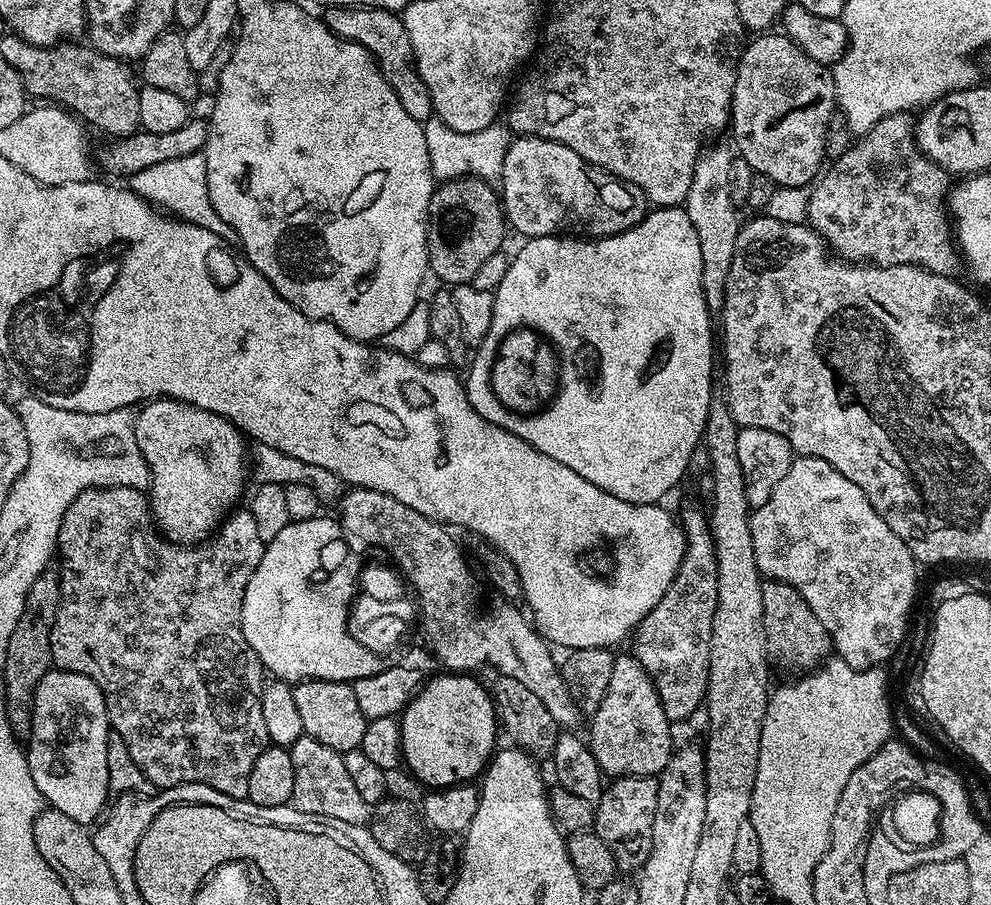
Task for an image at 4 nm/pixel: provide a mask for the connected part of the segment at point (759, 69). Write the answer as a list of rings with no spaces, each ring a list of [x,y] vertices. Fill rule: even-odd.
[[[772,34],[757,35],[760,37],[741,51],[740,60],[736,63],[730,133],[736,139],[734,148],[739,159],[741,156],[753,168],[753,173],[770,178],[782,188],[803,188],[821,175],[826,164],[827,123],[838,108],[832,68],[802,54],[802,50],[787,36],[768,35]]]

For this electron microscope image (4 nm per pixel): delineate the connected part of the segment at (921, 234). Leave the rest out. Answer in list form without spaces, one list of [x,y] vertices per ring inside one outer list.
[[[899,112],[882,118],[882,122],[863,133],[841,157],[831,161],[830,167],[811,189],[807,223],[839,259],[882,268],[916,264],[927,272],[955,277],[959,268],[961,271],[962,257],[954,239],[950,212],[946,207],[950,196],[948,180],[949,173],[938,167],[916,145],[913,117],[909,113]]]

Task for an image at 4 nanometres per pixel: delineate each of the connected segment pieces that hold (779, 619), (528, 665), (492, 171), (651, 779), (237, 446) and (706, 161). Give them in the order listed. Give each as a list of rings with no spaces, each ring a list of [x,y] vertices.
[[[777,580],[762,583],[762,614],[766,626],[768,651],[771,659],[795,674],[807,674],[820,667],[833,655],[832,635],[818,622],[814,610],[798,594],[798,590],[789,584]]]
[[[352,488],[345,491],[339,501],[340,508],[339,523],[349,537],[357,536],[376,548],[385,548],[392,555],[391,563],[398,569],[400,576],[406,581],[407,587],[416,591],[415,603],[418,605],[419,623],[424,623],[424,636],[427,647],[432,655],[436,657],[445,669],[456,674],[464,674],[469,670],[476,670],[479,664],[488,664],[495,671],[506,674],[510,678],[522,682],[539,698],[550,710],[550,715],[556,719],[557,725],[564,730],[579,729],[582,713],[576,705],[576,699],[572,697],[572,691],[568,689],[568,683],[564,681],[564,674],[561,665],[556,664],[552,657],[553,649],[547,640],[536,631],[533,621],[520,618],[521,609],[517,605],[503,605],[500,609],[490,607],[488,610],[474,610],[474,598],[471,593],[471,583],[468,581],[467,572],[457,556],[456,550],[452,547],[452,541],[445,535],[448,530],[438,520],[431,520],[418,510],[410,510],[410,506],[402,506],[398,498],[390,498],[390,494],[382,494],[378,490],[369,488]]]
[[[438,118],[423,121],[426,146],[430,154],[430,166],[437,181],[457,180],[459,176],[475,176],[478,180],[495,181],[502,170],[510,132],[499,123],[477,132],[459,132]]]
[[[617,776],[605,787],[594,805],[594,831],[610,848],[610,854],[614,856],[616,867],[621,873],[632,874],[643,868],[652,849],[654,810],[658,810],[656,781],[655,776]]]
[[[157,398],[136,412],[136,441],[152,475],[150,516],[155,527],[169,541],[181,546],[195,546],[209,539],[221,521],[239,505],[236,503],[244,492],[244,483],[250,480],[250,448],[244,433],[225,416],[195,408],[184,400]]]
[[[716,144],[713,148],[708,146],[701,151],[700,157],[697,158],[696,165],[694,166],[694,182],[690,182],[690,190],[688,191],[688,199],[686,201],[686,211],[690,214],[690,222],[694,222],[694,231],[698,234],[698,243],[702,245],[702,290],[706,294],[706,306],[708,307],[708,311],[713,314],[720,314],[724,311],[726,278],[730,274],[730,262],[734,262],[734,246],[738,242],[738,234],[742,227],[742,219],[740,220],[739,214],[736,213],[736,204],[732,201],[732,156],[734,160],[734,152],[729,145],[728,148],[724,144]]]

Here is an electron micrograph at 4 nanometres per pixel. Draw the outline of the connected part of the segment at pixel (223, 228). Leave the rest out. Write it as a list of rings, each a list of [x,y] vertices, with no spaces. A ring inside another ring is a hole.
[[[203,151],[194,152],[186,157],[172,158],[140,170],[130,177],[130,187],[149,204],[167,210],[179,219],[189,220],[191,224],[202,226],[221,236],[225,242],[236,240],[236,232],[230,226],[226,226],[222,218],[218,218],[210,202],[210,194],[206,186],[206,158]]]

